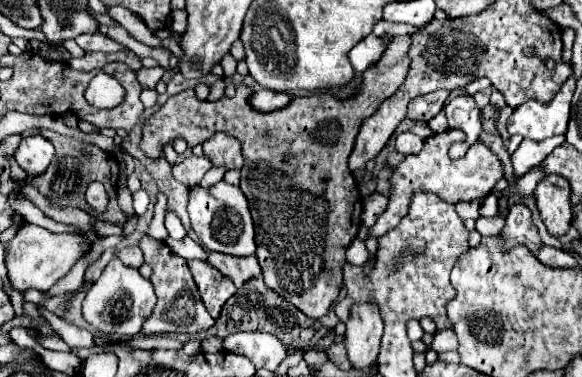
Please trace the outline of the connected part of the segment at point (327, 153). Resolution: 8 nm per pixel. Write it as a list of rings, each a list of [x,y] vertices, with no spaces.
[[[397,36],[391,40],[381,60],[365,70],[363,82],[355,96],[339,100],[331,92],[319,92],[305,98],[295,98],[287,108],[273,112],[259,112],[249,104],[253,88],[239,84],[233,98],[223,96],[217,102],[199,100],[195,90],[183,90],[169,98],[161,110],[145,120],[141,148],[147,156],[159,156],[161,148],[171,140],[185,140],[189,148],[203,144],[217,130],[235,136],[243,146],[243,168],[241,168],[241,188],[251,204],[251,216],[255,220],[255,240],[257,258],[263,268],[265,284],[279,292],[287,302],[295,304],[303,314],[317,320],[327,314],[331,304],[337,300],[343,284],[343,264],[345,250],[353,242],[361,226],[363,198],[353,172],[349,170],[349,156],[355,144],[355,136],[365,118],[369,118],[377,106],[389,98],[399,84],[405,80],[409,68],[409,36]]]

